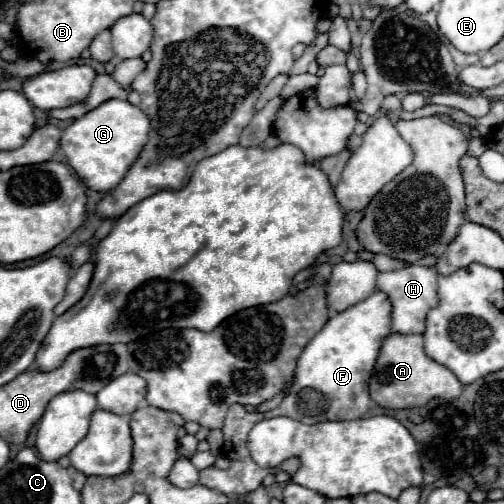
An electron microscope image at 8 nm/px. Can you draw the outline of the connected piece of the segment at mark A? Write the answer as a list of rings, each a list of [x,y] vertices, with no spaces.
[[[390,334],[380,348],[378,362],[370,378],[370,398],[384,408],[418,408],[432,398],[454,400],[462,394],[462,384],[446,366],[434,362],[424,352],[424,340],[418,334]]]

